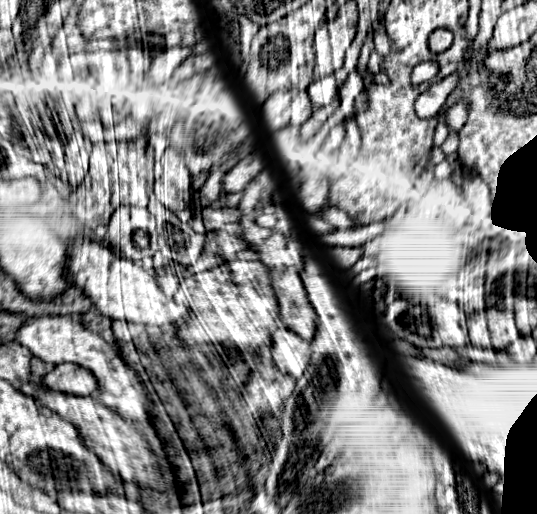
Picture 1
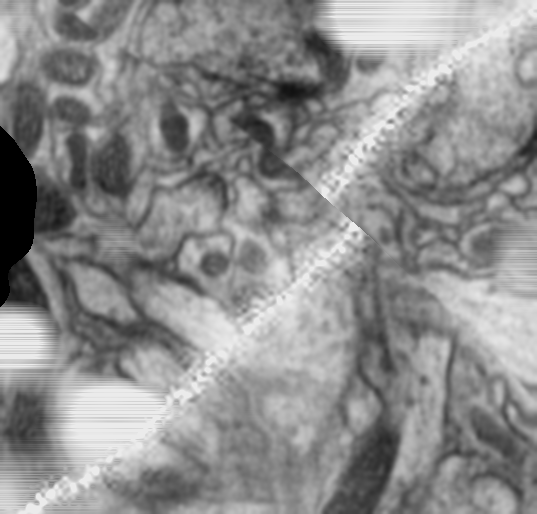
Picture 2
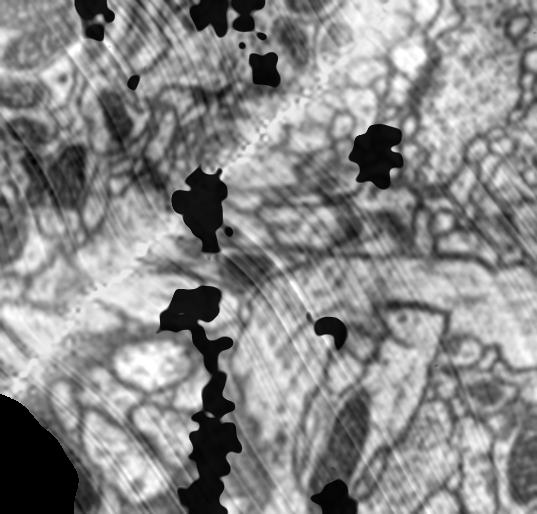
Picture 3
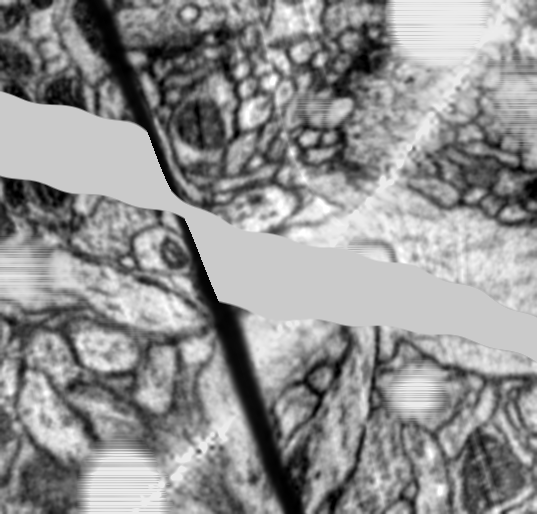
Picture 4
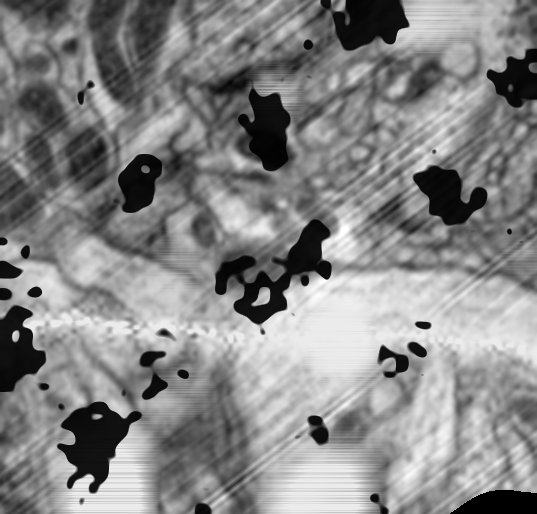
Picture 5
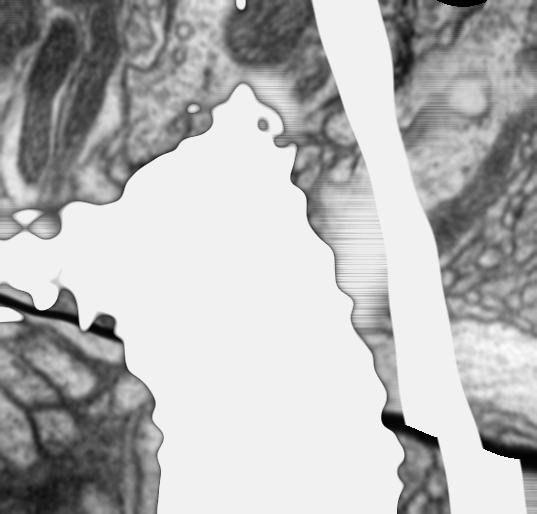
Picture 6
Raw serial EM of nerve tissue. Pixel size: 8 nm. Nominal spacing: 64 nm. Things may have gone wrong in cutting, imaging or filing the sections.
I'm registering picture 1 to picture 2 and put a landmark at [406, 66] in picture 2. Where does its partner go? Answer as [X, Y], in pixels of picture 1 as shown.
[308, 65]

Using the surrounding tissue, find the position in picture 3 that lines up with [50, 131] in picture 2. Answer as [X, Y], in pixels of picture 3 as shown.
[4, 154]

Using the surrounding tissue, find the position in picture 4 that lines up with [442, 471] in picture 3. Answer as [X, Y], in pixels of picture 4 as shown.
[390, 492]

